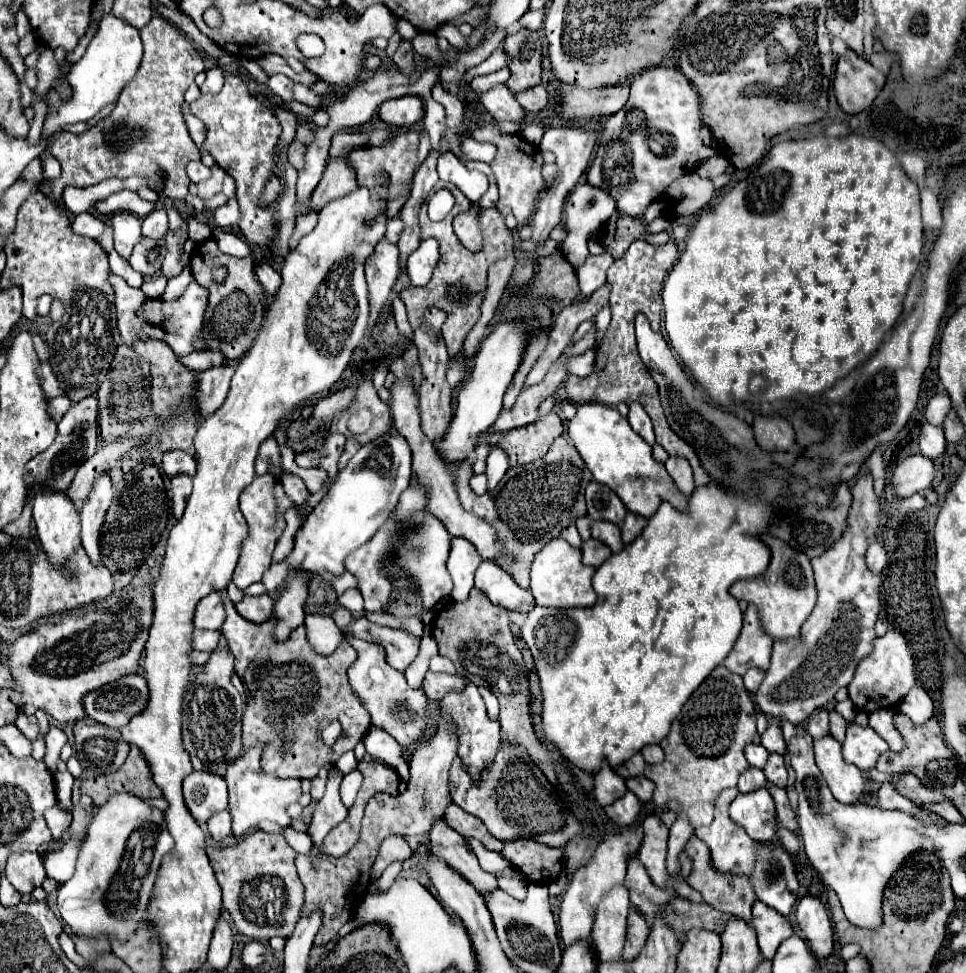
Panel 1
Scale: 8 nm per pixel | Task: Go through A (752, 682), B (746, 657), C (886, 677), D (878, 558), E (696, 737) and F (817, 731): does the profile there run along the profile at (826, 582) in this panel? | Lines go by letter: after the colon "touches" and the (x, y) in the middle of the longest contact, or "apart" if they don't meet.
A: touches (760, 684)
B: touches (770, 656)
C: touches (860, 660)
D: touches (865, 559)
E: touches (754, 703)
F: touches (812, 712)

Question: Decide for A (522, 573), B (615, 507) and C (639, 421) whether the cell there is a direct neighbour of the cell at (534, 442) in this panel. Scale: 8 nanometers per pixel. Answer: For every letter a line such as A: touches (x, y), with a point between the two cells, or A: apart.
A: touches (541, 457)
B: apart
C: apart

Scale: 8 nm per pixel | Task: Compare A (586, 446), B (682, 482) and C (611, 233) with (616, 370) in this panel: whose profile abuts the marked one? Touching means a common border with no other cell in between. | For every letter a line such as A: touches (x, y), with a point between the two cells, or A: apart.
A: touches (597, 402)
B: touches (689, 464)
C: touches (628, 248)

